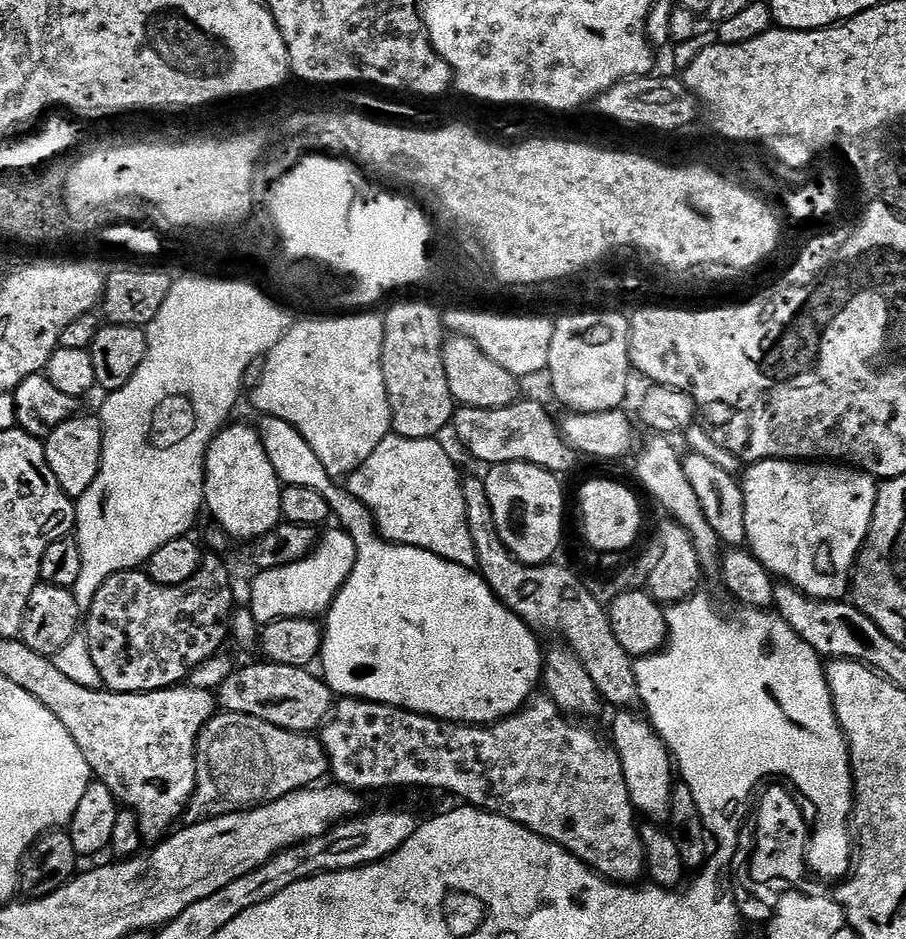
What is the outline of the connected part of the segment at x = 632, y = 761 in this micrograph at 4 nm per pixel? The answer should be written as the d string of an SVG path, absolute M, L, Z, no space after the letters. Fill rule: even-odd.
M620 710L612 720L610 743L620 754L622 774L626 778L626 790L632 799L632 807L644 818L667 817L672 801L674 783L674 757L658 735L651 720L636 710Z

